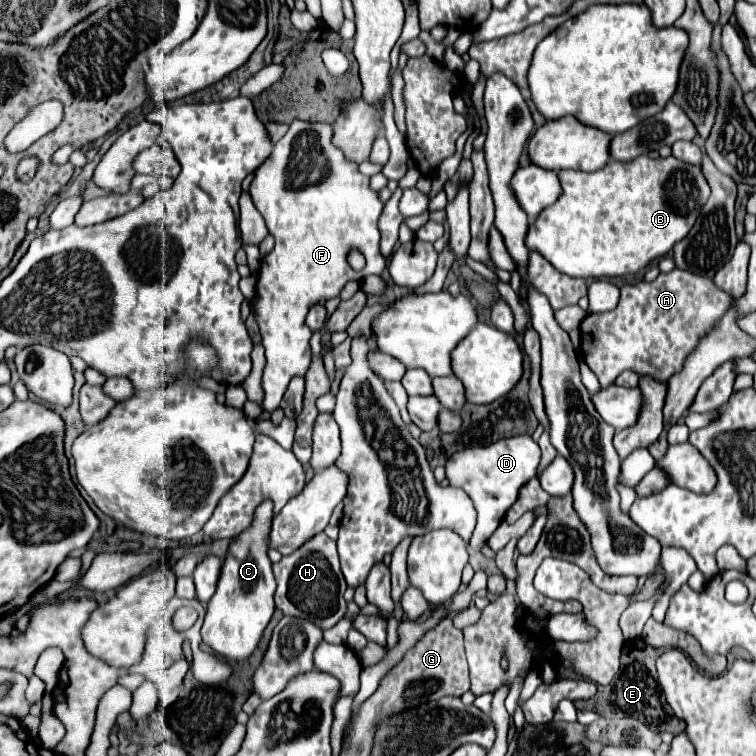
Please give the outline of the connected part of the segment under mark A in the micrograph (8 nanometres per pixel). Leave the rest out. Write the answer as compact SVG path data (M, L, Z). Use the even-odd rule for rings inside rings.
M673 269L671 273L661 273L653 283L637 281L621 287L619 305L607 313L589 313L581 323L581 355L589 369L597 375L601 387L613 385L615 377L623 371L635 371L639 377L655 377L655 381L669 381L679 369L683 369L683 361L693 353L695 345L711 331L727 313L727 309L735 307L735 297L723 293L713 279L699 277L695 273Z

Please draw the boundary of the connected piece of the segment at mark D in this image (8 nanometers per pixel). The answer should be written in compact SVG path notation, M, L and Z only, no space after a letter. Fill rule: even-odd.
M531 435L509 437L509 439L503 439L503 441L485 445L485 447L469 447L469 449L453 453L447 459L445 469L447 469L449 485L461 487L475 501L477 527L469 541L469 545L473 549L481 549L481 545L485 545L485 541L491 537L491 533L505 519L507 509L511 509L511 505L517 501L519 489L531 477L535 477L539 459L541 459L541 449L531 439Z

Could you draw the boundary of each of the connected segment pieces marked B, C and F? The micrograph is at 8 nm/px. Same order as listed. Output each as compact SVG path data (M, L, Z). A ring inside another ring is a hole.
M639 155L635 161L609 161L605 165L605 169L595 171L595 173L585 173L585 171L559 171L559 179L563 185L563 195L557 199L557 203L553 203L551 207L543 209L541 215L535 219L535 223L529 225L529 233L527 233L527 247L531 251L539 251L557 271L569 275L569 277L587 277L587 279L603 279L603 277L621 277L621 275L629 275L629 273L637 273L641 269L645 269L653 259L665 257L671 253L671 249L675 247L677 241L681 241L683 237L687 237L687 233L691 231L691 227L695 225L697 217L699 217L699 207L703 207L707 203L707 197L711 195L711 189L707 185L707 179L703 177L703 171L699 165L689 165L683 163L675 157L657 157L651 159L647 155Z
M265 501L255 511L253 527L241 533L229 547L223 559L223 571L217 583L217 593L207 605L205 623L201 629L203 643L219 657L229 661L243 661L257 649L265 627L269 625L275 611L275 579L271 573L271 561L267 557L267 533L271 529L271 503Z
M295 119L285 137L275 143L273 153L255 169L249 189L253 205L275 237L275 247L261 261L255 297L249 303L267 357L263 371L263 407L269 413L279 407L291 377L305 375L311 363L309 339L313 331L305 325L309 309L319 299L337 297L349 279L361 281L367 275L381 275L387 263L379 253L377 221L383 211L379 195L369 189L369 177L361 175L357 165L347 161L331 143L331 135L331 125ZM293 147L301 147L303 153L303 161L297 165ZM311 153L321 153L321 173L317 181L305 183L305 163L311 163L305 159L311 159ZM351 249L359 249L367 259L367 265L359 273L347 263Z

